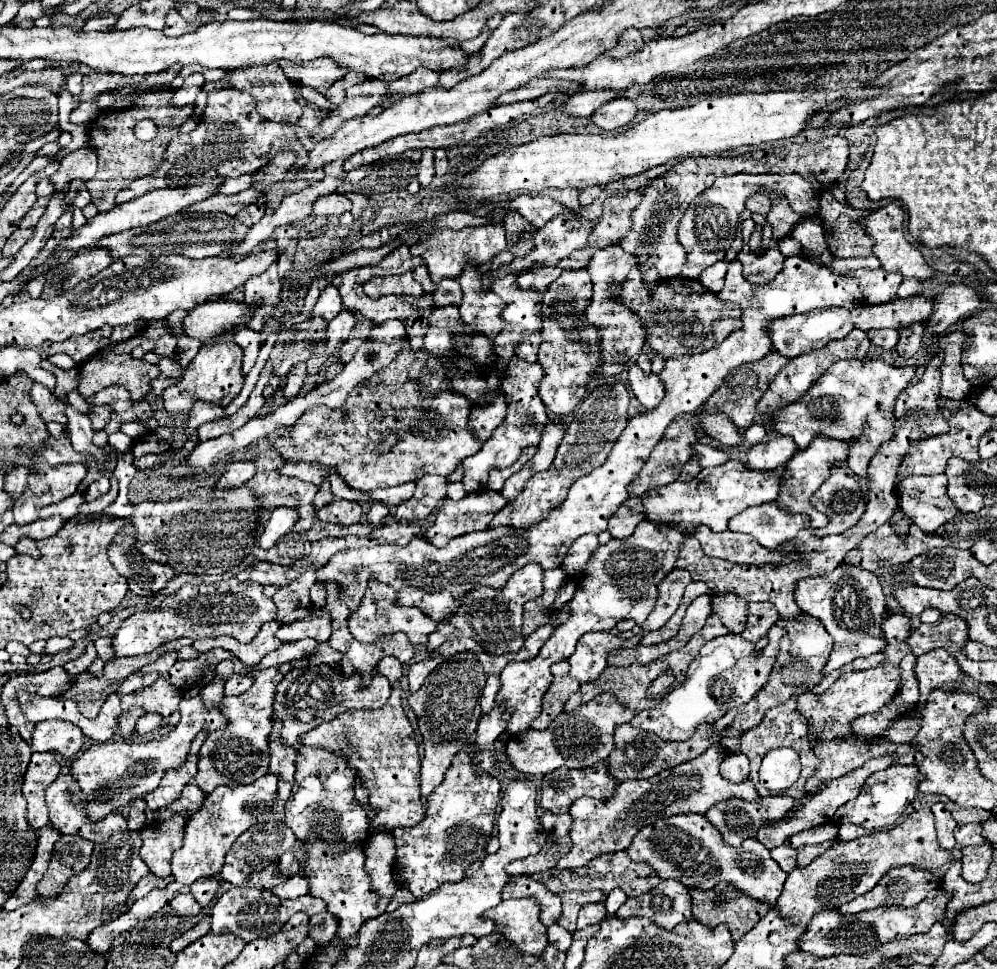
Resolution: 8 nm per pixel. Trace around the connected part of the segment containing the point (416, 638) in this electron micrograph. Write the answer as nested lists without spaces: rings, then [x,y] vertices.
[[[370,582],[366,588],[366,594],[358,606],[356,612],[350,614],[348,618],[348,630],[350,634],[360,640],[360,642],[374,642],[376,638],[380,638],[382,634],[392,634],[392,632],[404,632],[412,646],[424,644],[428,642],[428,634],[432,634],[436,630],[436,620],[432,620],[430,616],[426,616],[424,612],[420,612],[418,608],[406,608],[406,606],[396,606],[396,592],[390,586],[384,586],[380,582]]]

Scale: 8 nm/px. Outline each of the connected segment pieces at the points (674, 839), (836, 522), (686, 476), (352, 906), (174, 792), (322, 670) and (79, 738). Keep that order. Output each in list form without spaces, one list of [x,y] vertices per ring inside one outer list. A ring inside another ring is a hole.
[[[676,814],[644,826],[626,852],[634,862],[648,862],[664,880],[672,878],[688,888],[702,890],[710,890],[720,882],[732,882],[740,892],[770,902],[770,906],[776,906],[786,880],[786,872],[772,860],[766,846],[748,838],[740,848],[730,848],[722,840],[722,834],[702,814]]]
[[[836,468],[832,470],[830,478],[812,494],[810,504],[828,516],[828,526],[814,530],[814,534],[828,536],[852,528],[864,512],[866,498],[860,484],[844,468]]]
[[[692,458],[690,462],[684,464],[678,480],[692,480],[692,478],[696,478],[696,474],[698,474],[700,470],[702,470],[702,468],[700,468],[700,464],[698,464],[698,458]]]
[[[312,842],[312,846],[304,846],[304,852],[306,852],[306,876],[310,882],[310,894],[322,898],[328,904],[328,912],[340,920],[340,928],[336,936],[340,936],[342,940],[354,946],[360,926],[368,918],[380,916],[390,902],[388,898],[378,898],[372,892],[372,882],[364,874],[362,846],[358,846],[356,850],[344,850],[344,854],[336,854],[336,858],[332,858],[332,854],[328,854],[328,850],[320,846],[320,842]]]
[[[200,732],[194,738],[194,742],[192,742],[192,750],[188,754],[188,762],[180,770],[170,770],[168,774],[164,774],[164,778],[160,780],[160,786],[152,794],[144,796],[144,800],[146,800],[146,804],[148,804],[150,810],[166,808],[166,806],[170,806],[172,802],[176,802],[180,798],[182,788],[198,772],[198,752],[200,752],[200,746],[206,740],[206,736],[208,736],[208,732]]]
[[[328,664],[312,666],[312,668],[294,668],[290,670],[284,680],[278,684],[274,714],[282,720],[282,742],[294,746],[300,734],[316,728],[316,724],[336,718],[346,710],[360,710],[360,708],[380,708],[390,696],[390,682],[384,676],[374,676],[372,682],[360,690],[362,676],[344,674],[340,670],[330,668]]]
[[[44,720],[36,724],[32,732],[32,750],[34,752],[48,752],[56,748],[64,758],[76,758],[84,748],[84,734],[78,726],[64,720]]]

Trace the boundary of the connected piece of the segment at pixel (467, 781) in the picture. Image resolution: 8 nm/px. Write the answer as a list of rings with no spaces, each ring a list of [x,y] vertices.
[[[470,742],[468,750],[452,762],[452,770],[444,776],[444,786],[438,786],[428,798],[426,818],[412,828],[394,830],[396,860],[392,876],[398,888],[412,892],[416,900],[434,892],[446,882],[460,882],[466,868],[486,856],[486,844],[492,834],[492,816],[496,814],[500,782],[490,774],[476,774],[472,770],[472,754],[476,746]]]

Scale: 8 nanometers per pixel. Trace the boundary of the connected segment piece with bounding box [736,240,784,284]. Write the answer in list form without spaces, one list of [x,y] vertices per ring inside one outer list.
[[[776,240],[770,242],[770,248],[762,256],[750,252],[750,248],[744,246],[738,252],[736,260],[742,262],[744,278],[748,282],[752,282],[752,284],[766,284],[766,282],[770,282],[782,270],[782,264],[784,264],[784,258],[778,254],[778,242]]]

